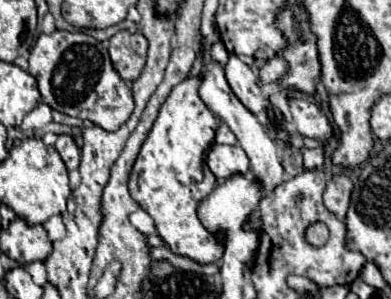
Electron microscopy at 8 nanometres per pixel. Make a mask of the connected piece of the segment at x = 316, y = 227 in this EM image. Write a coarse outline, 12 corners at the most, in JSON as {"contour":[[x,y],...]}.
{"contour":[[323,222],[305,230],[305,240],[319,248],[327,242],[329,230]]}

